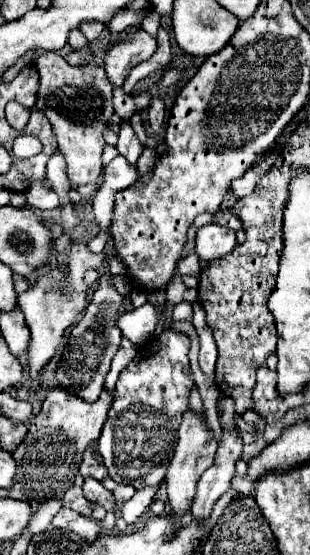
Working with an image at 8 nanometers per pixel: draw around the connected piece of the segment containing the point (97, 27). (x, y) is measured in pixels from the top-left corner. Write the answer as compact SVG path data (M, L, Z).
M88 21L88 23L82 23L80 29L82 29L82 33L88 37L88 41L94 41L94 39L98 39L98 35L102 33L104 25L102 25L102 23L96 23L96 21Z

